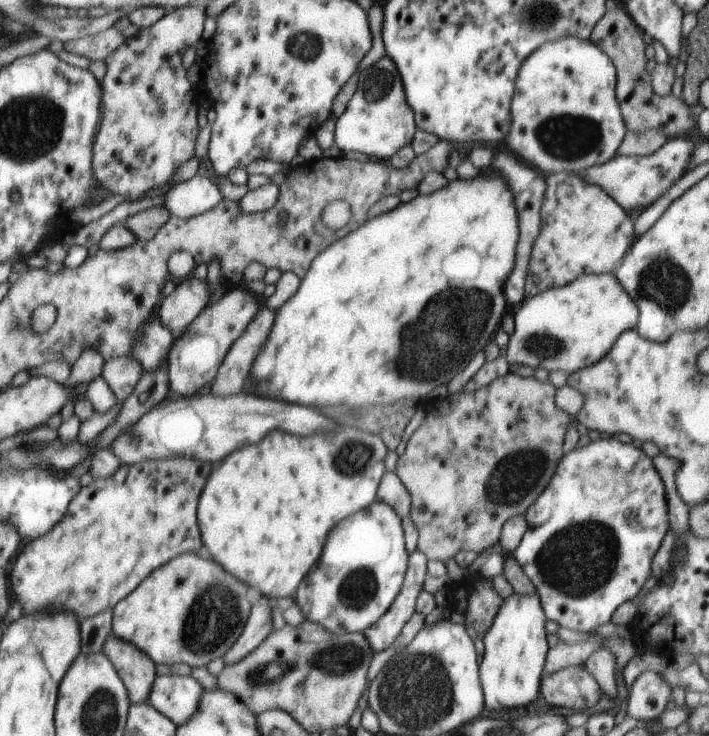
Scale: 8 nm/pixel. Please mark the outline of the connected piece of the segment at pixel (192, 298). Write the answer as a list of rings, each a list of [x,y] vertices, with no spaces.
[[[192,275],[177,284],[170,296],[164,297],[163,303],[157,310],[157,316],[177,337],[208,304],[210,302],[207,282],[202,282]]]

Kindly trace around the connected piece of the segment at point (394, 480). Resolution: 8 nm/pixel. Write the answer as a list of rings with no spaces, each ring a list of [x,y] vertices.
[[[385,471],[377,488],[377,500],[389,504],[401,519],[409,516],[411,498],[396,473]]]

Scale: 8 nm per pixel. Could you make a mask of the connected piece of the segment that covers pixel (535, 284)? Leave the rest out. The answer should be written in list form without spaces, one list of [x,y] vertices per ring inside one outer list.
[[[552,173],[546,176],[547,187],[542,199],[539,235],[534,241],[528,263],[523,293],[526,299],[535,297],[552,287],[563,287],[580,275],[612,273],[622,262],[624,255],[637,239],[634,220],[627,212],[596,183],[589,183],[577,173]]]

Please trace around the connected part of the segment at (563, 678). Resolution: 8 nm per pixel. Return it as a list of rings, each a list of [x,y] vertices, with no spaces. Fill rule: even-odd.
[[[580,666],[544,676],[540,692],[550,706],[562,705],[578,712],[594,706],[604,694],[594,677]]]

